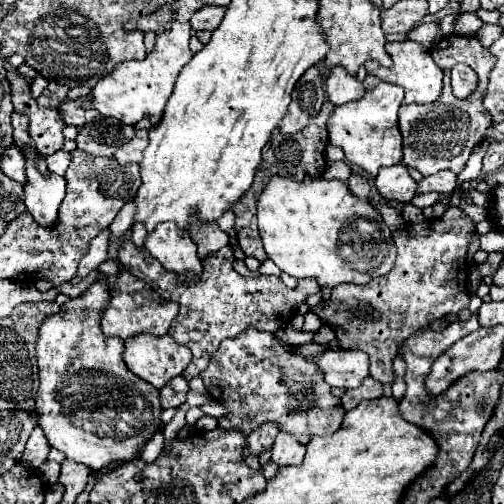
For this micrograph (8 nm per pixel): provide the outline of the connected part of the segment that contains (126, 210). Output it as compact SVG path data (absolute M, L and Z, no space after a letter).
M130 200L110 224L110 238L124 238L134 224L132 218L134 218L134 200Z

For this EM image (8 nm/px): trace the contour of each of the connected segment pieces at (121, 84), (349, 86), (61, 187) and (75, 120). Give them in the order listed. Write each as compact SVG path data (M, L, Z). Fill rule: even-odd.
M172 22L172 28L168 32L162 32L156 36L154 50L146 54L142 62L120 62L112 74L104 76L94 88L92 88L92 100L90 108L98 110L102 116L110 116L120 120L122 124L136 124L142 118L148 118L152 124L158 124L164 112L164 104L168 102L178 72L192 60L192 52L188 48L190 40L190 22Z
M332 68L326 78L326 92L328 92L328 100L332 100L332 104L338 106L350 100L360 100L366 88L356 76L342 72L342 68Z
M30 146L22 148L22 154L26 156L24 204L40 226L50 226L58 218L58 208L66 192L66 180L54 174L42 176L42 172L34 168L34 158L38 158L38 154Z
M64 100L58 106L64 124L74 124L74 126L82 126L88 122L88 112L80 106L74 106L74 100Z

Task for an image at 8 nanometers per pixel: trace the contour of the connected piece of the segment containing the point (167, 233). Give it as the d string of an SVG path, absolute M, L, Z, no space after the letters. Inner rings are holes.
M170 222L158 224L158 228L146 236L144 246L166 270L174 274L184 274L186 270L196 274L202 272L194 240L190 236L182 236L182 232L178 232Z

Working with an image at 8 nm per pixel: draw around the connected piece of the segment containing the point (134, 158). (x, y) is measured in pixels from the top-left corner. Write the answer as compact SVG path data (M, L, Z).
M138 130L130 142L126 142L122 148L118 148L118 152L114 152L114 158L122 166L128 162L140 162L146 146L148 146L148 130Z

